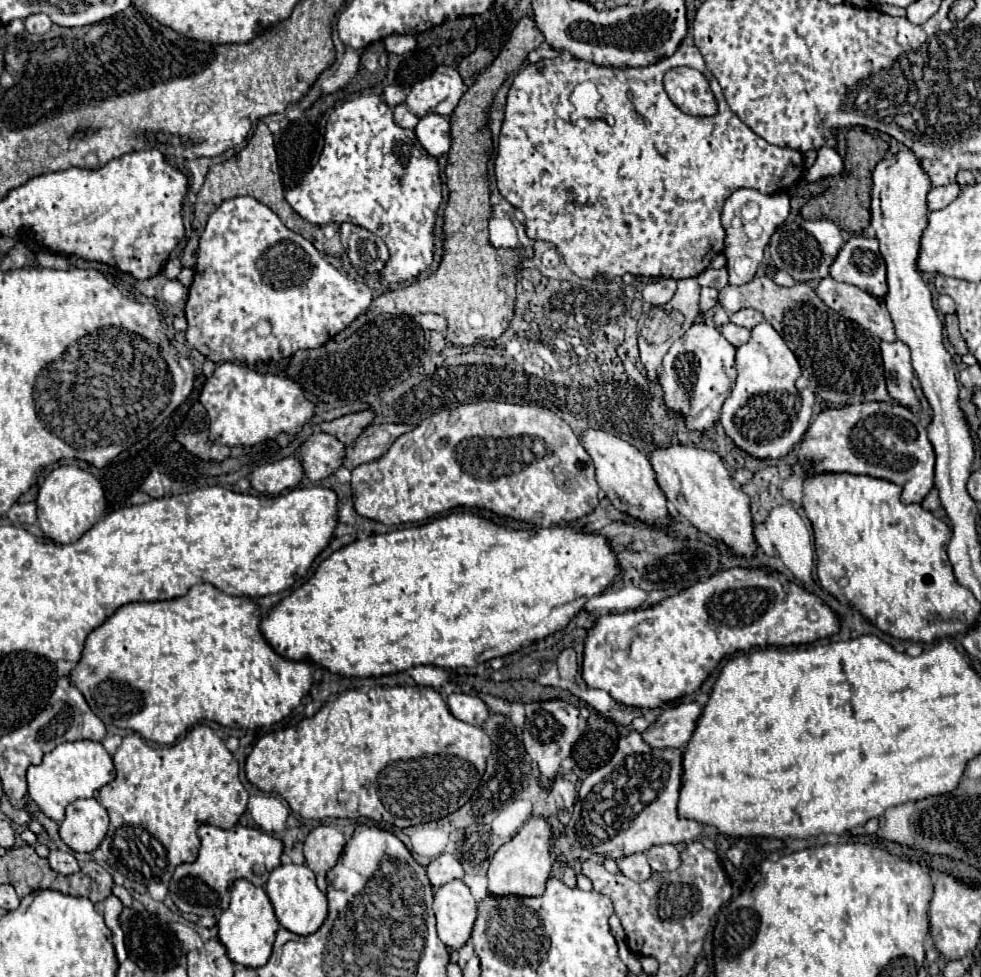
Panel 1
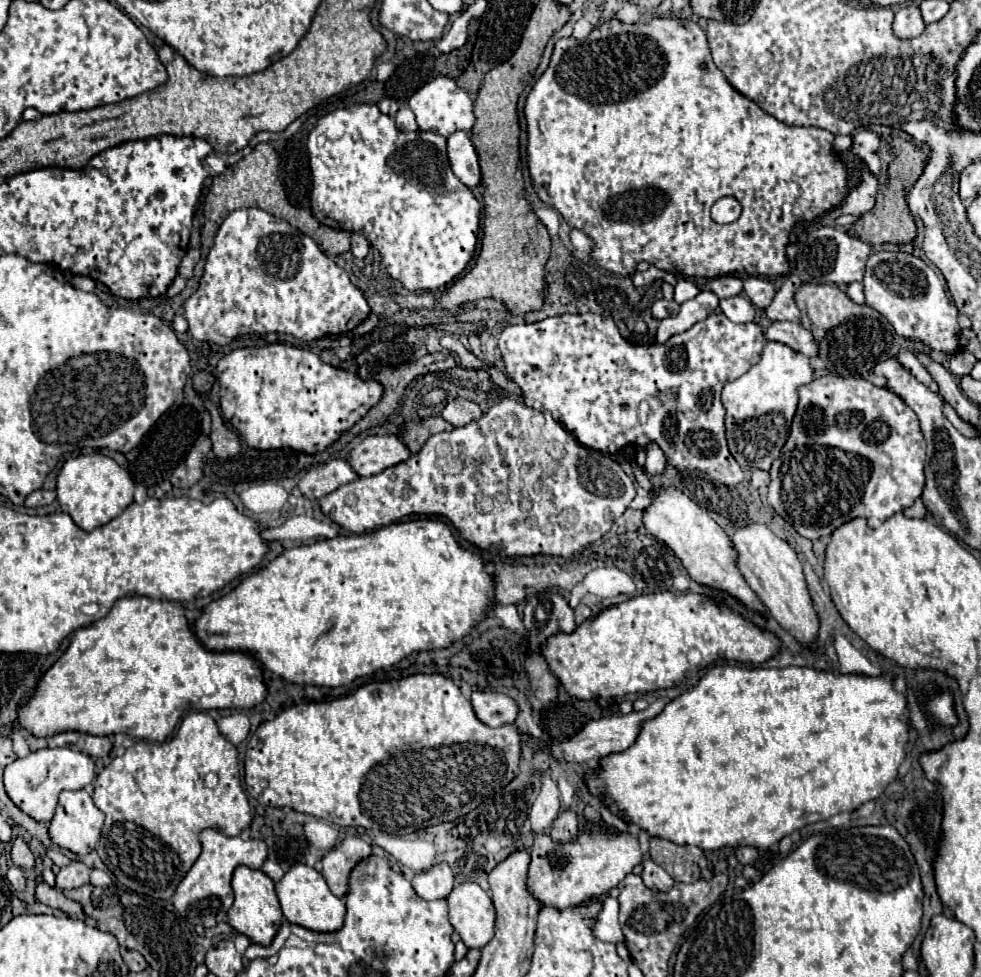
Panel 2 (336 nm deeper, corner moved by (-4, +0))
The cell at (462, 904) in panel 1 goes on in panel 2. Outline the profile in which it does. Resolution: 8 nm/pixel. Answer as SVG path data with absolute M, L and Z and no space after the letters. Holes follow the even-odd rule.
M462 883L446 897L448 919L468 949L482 949L494 933L494 905L476 883Z

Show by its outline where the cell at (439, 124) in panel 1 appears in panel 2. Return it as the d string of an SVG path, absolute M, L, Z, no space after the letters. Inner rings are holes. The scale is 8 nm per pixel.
M456 131L448 137L448 159L454 175L468 187L480 185L480 167L476 149L464 131Z

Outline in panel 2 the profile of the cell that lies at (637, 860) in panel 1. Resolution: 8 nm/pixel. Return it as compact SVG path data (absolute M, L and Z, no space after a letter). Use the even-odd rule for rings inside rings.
M646 859L642 861L642 881L648 889L652 891L668 891L672 885L674 885L674 879L660 867L656 865L652 859Z

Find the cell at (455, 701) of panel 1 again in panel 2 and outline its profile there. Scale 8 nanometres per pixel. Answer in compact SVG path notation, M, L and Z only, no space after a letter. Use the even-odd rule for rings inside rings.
M476 691L470 697L472 707L476 717L490 727L500 727L506 723L514 723L516 719L516 703L502 693L486 693L486 691Z

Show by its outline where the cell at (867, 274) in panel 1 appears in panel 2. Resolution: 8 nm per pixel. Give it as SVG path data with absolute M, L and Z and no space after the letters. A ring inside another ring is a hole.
M892 251L872 253L866 261L862 283L866 305L884 315L894 325L898 335L922 341L934 351L946 351L950 355L958 351L958 309L948 301L940 277L922 259Z

